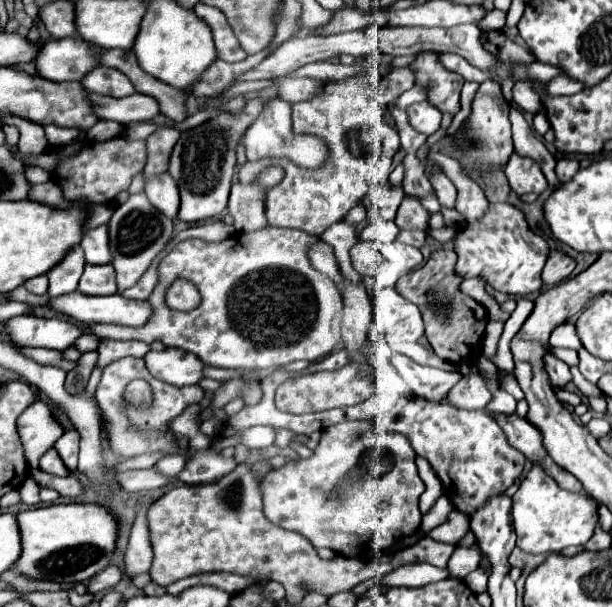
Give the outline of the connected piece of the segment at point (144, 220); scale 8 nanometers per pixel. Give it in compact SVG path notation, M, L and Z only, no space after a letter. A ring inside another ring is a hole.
M145 192L129 196L129 200L113 212L109 220L109 248L113 254L111 266L115 268L117 274L117 290L123 292L125 288L131 288L143 272L149 268L151 260L165 248L167 240L173 236L173 222L167 220L159 210L155 210ZM127 232L127 234L125 234Z

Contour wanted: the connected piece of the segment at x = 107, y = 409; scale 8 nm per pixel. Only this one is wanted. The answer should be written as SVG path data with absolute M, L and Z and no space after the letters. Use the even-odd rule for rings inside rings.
M121 358L105 366L95 393L97 404L101 406L103 416L105 416L105 424L107 424L109 438L111 438L111 448L121 458L137 456L143 452L175 452L175 436L169 432L169 422L183 414L189 405L199 403L204 396L205 392L199 385L175 388L171 384L165 384L153 378L145 368L143 358ZM135 378L143 378L151 384L155 404L147 412L139 412L137 408L127 408L127 404L123 404L125 384L129 384Z

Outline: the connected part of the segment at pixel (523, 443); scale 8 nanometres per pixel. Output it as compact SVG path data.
M491 414L491 416L503 428L509 444L521 450L527 460L531 460L533 464L539 464L545 470L545 474L559 484L559 488L569 492L583 492L583 486L579 484L579 480L575 480L571 472L565 472L563 468L559 468L559 464L553 462L549 452L545 450L543 434L539 432L537 426L533 426L527 418L521 418L517 414Z

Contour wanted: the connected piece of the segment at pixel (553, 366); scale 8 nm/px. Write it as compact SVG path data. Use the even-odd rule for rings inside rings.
M551 346L545 352L545 370L547 370L547 374L555 386L565 386L571 382L569 366L563 360L555 358L555 354L551 352Z

